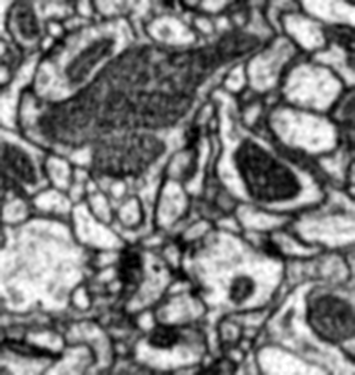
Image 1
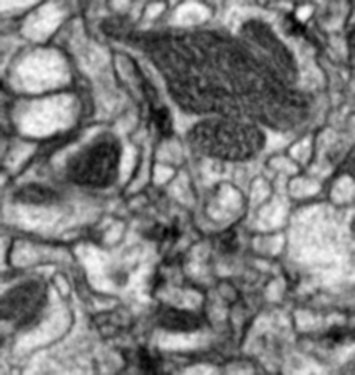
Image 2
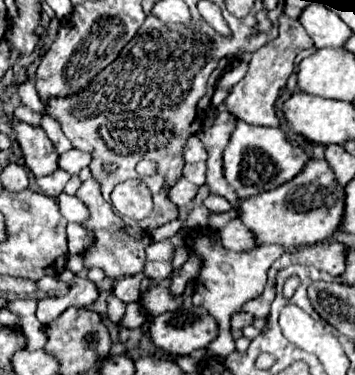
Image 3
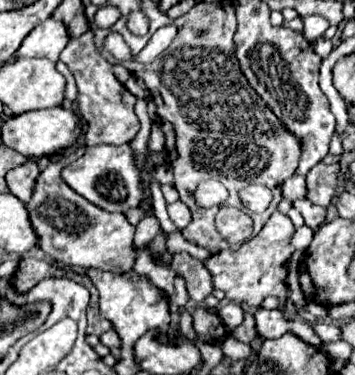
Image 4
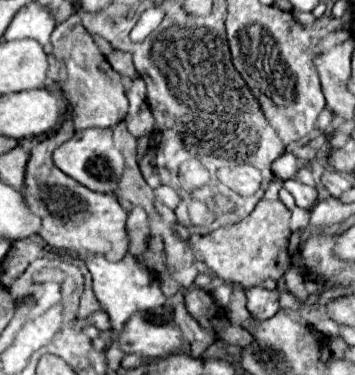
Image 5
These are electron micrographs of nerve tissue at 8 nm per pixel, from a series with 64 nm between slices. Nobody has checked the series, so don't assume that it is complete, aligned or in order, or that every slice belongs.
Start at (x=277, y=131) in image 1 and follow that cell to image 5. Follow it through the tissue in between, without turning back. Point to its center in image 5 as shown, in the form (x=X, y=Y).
(x=24, y=114)

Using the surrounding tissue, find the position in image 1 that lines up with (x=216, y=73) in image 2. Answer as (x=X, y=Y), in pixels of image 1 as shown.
(x=142, y=89)

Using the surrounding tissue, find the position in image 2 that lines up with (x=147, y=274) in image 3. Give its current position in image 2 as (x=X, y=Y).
(x=206, y=277)

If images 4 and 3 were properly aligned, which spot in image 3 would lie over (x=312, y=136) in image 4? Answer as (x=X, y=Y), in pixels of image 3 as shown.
(x=57, y=108)

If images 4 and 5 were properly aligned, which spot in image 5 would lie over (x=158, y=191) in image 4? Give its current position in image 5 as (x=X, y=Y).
(x=149, y=172)

